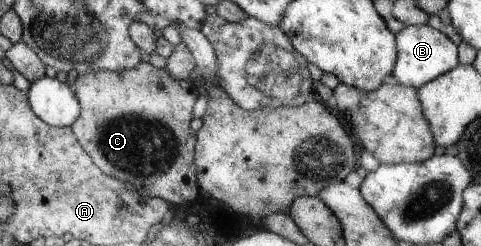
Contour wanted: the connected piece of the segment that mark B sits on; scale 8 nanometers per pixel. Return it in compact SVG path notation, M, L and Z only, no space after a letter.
M407 25L397 32L396 38L400 56L397 58L396 68L393 68L393 76L401 85L419 89L431 80L452 71L459 64L458 46L440 30L435 30L428 25Z

